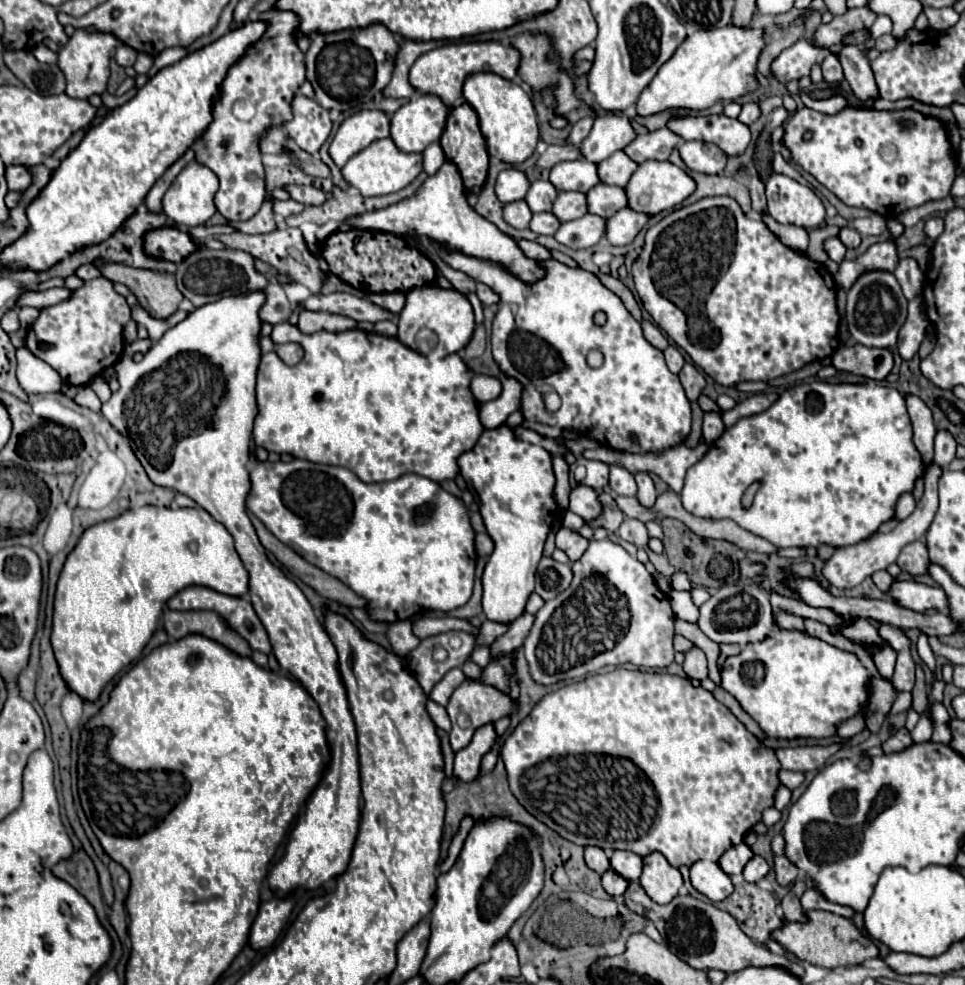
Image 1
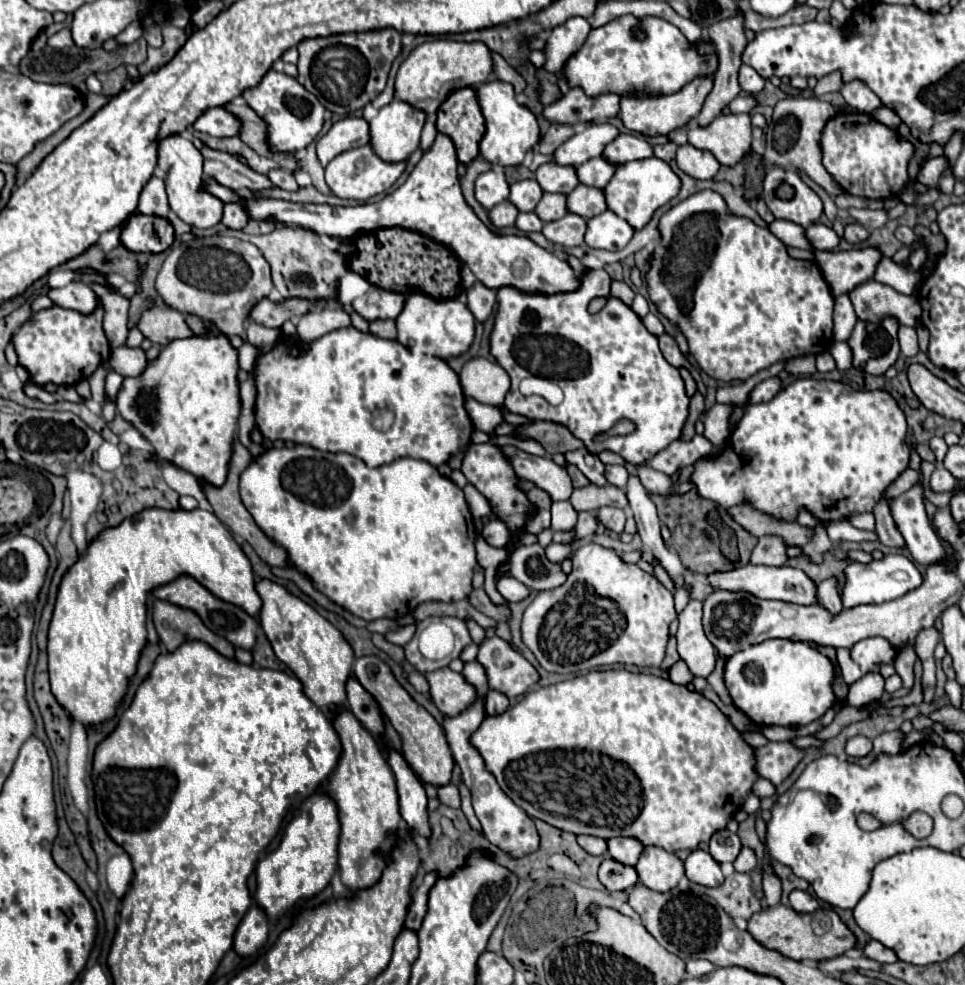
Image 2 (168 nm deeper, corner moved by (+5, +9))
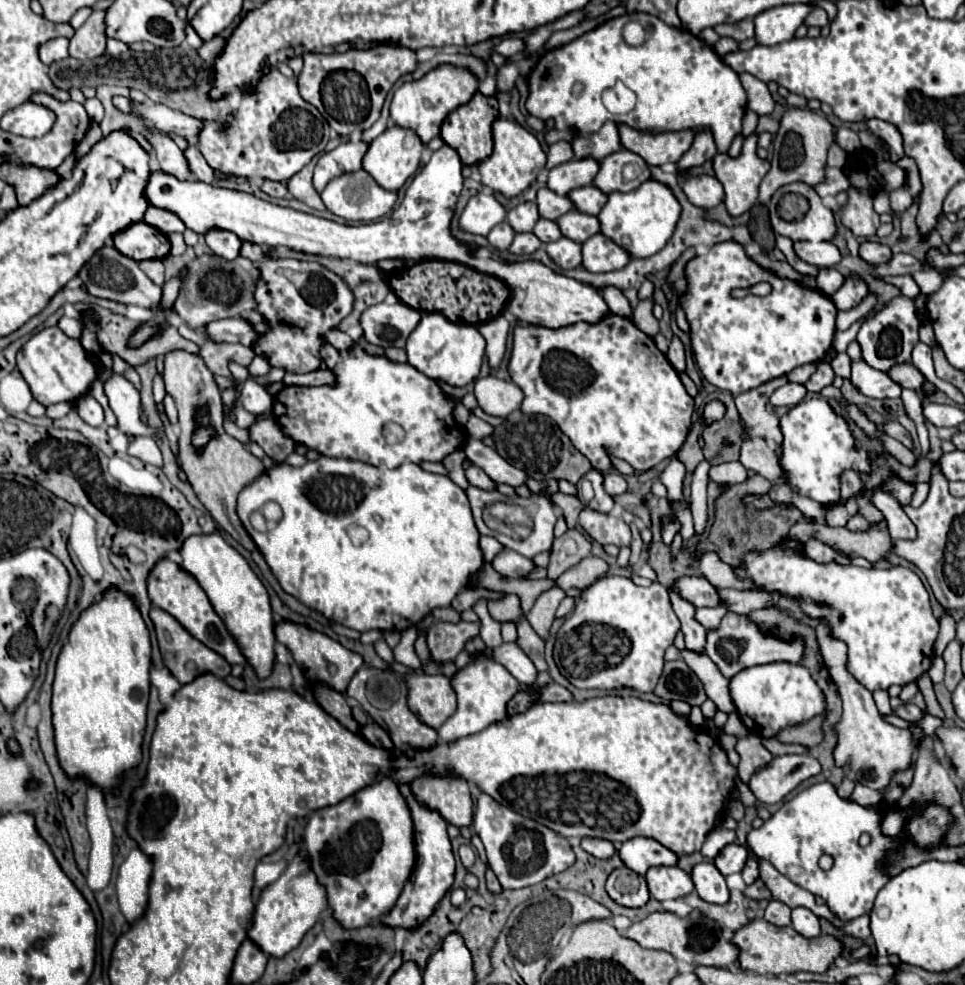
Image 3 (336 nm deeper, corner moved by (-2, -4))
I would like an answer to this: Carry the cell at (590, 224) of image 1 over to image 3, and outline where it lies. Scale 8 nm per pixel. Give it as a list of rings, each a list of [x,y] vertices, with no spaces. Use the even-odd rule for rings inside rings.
[[[561,237],[559,241],[545,245],[547,255],[563,269],[575,269],[581,265],[581,243]]]

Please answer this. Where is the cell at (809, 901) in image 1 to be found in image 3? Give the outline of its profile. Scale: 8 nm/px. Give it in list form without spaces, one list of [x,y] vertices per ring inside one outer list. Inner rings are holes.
[[[795,907],[791,919],[793,919],[793,929],[803,937],[817,937],[821,933],[819,917],[805,907]]]

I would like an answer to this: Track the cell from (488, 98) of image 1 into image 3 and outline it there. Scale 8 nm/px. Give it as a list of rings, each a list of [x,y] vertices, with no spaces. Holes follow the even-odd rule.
[[[497,117],[493,121],[493,141],[493,153],[477,165],[481,171],[481,183],[493,191],[503,193],[505,197],[521,195],[523,189],[529,187],[537,179],[537,173],[545,167],[545,151],[541,149],[533,133],[529,133],[519,123],[503,117]]]

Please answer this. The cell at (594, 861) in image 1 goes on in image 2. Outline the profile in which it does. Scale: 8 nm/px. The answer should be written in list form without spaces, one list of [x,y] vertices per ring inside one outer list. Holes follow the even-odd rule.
[[[578,836],[578,844],[580,844],[588,854],[594,854],[594,856],[606,854],[606,842],[604,842],[602,838],[596,838],[596,836]]]

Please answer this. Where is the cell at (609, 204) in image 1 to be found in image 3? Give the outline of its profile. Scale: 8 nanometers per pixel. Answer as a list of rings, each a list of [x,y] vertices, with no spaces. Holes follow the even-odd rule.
[[[571,209],[563,217],[559,217],[561,233],[573,241],[587,241],[591,235],[599,233],[599,219],[591,217],[587,213],[579,213],[579,209]]]

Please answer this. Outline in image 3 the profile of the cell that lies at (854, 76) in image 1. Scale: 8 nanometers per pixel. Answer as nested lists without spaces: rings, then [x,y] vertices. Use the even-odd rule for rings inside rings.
[[[873,117],[873,119],[867,119],[865,123],[867,123],[867,127],[869,127],[875,135],[879,135],[879,137],[887,143],[893,161],[897,161],[897,159],[903,157],[903,139],[901,139],[899,129],[895,129],[895,125],[891,125],[889,121],[879,121],[879,119],[875,119],[875,117]]]

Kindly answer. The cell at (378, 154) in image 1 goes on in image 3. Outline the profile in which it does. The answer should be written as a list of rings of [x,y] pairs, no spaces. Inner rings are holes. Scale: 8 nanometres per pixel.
[[[359,169],[355,173],[343,173],[343,175],[331,179],[327,183],[327,187],[323,189],[321,199],[331,213],[335,213],[347,221],[375,221],[393,209],[393,205],[397,201],[397,193],[383,189],[365,169]]]

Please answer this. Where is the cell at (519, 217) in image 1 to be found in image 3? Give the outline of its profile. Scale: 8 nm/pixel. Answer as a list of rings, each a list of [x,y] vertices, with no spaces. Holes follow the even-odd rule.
[[[507,221],[495,225],[495,227],[491,229],[491,233],[487,235],[489,243],[491,243],[495,249],[501,249],[501,251],[509,249],[513,237],[515,237],[515,229],[511,229],[511,225],[507,225]]]

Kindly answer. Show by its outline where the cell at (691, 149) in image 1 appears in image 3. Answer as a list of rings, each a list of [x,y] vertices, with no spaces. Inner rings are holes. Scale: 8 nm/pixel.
[[[713,175],[689,177],[683,185],[683,191],[685,191],[685,195],[689,197],[689,201],[693,205],[703,207],[703,209],[715,207],[717,203],[723,201],[723,195],[725,195],[721,181]]]

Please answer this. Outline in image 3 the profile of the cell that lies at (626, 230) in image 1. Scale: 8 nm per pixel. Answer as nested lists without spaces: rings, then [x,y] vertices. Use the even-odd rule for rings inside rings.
[[[597,233],[583,243],[583,267],[593,273],[605,273],[623,269],[631,261],[631,255],[625,249],[619,249],[615,241]]]

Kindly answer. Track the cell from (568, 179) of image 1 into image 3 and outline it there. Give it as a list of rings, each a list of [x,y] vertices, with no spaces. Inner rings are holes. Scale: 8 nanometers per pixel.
[[[547,187],[539,189],[537,193],[537,205],[539,205],[539,215],[545,219],[559,219],[567,211],[571,211],[571,199],[567,195],[559,195]]]

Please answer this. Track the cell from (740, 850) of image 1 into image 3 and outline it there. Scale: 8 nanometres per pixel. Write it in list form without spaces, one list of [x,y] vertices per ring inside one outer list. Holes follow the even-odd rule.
[[[731,843],[719,851],[719,855],[715,857],[713,863],[723,875],[731,875],[731,873],[739,873],[743,869],[745,861],[747,861],[747,849],[743,845]]]

